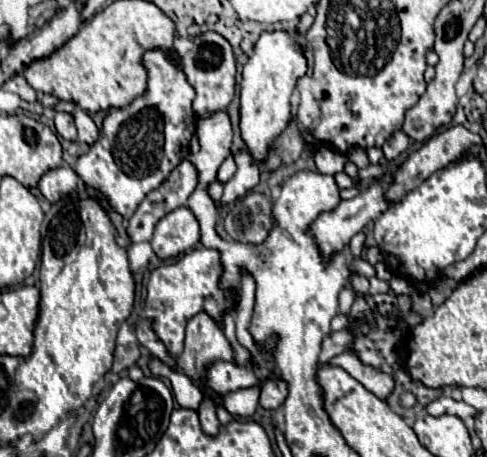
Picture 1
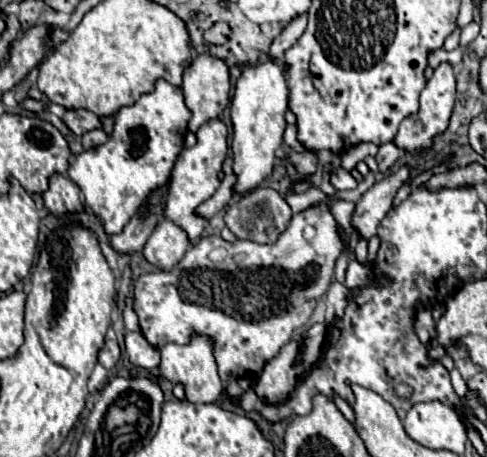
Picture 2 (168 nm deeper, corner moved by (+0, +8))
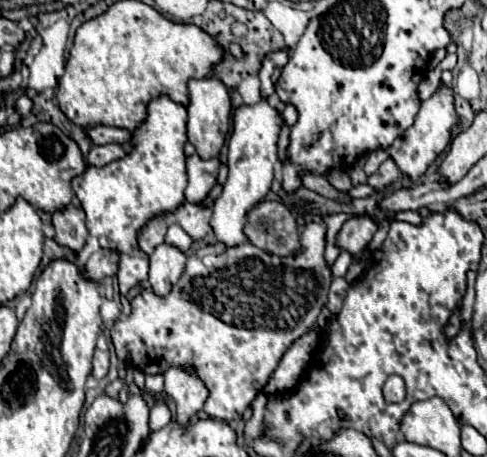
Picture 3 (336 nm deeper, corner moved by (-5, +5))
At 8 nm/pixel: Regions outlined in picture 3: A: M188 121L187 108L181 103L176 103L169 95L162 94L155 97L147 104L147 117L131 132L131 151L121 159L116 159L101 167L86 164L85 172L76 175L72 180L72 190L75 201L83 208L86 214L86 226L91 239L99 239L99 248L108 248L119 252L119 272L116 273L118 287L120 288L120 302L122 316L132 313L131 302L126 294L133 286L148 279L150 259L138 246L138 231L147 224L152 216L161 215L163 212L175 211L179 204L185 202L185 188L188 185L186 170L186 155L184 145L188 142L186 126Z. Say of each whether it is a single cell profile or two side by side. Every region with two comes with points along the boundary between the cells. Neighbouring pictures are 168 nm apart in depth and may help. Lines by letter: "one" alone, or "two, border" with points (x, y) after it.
A: one

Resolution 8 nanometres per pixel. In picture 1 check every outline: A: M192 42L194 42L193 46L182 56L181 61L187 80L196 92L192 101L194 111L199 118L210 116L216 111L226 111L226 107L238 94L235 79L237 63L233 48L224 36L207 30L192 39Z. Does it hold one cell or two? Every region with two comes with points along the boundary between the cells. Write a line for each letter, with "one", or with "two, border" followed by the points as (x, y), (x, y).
A: one

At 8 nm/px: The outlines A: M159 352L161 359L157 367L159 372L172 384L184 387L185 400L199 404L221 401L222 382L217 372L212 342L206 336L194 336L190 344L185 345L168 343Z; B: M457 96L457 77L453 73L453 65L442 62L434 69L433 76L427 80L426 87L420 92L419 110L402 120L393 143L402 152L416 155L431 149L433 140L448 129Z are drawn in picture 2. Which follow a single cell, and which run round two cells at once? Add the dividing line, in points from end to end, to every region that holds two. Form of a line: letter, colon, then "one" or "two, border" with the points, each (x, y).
A: one
B: one

